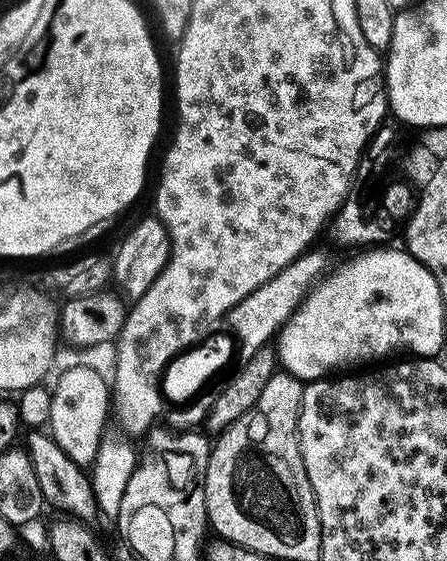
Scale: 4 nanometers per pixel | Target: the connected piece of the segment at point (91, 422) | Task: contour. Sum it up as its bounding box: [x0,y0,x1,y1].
[50,367,113,463]

